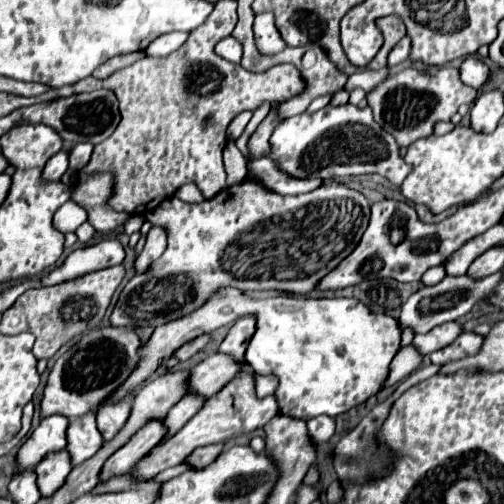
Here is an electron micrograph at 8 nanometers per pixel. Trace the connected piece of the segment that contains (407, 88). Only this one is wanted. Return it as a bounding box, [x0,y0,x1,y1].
[366,66,478,148]

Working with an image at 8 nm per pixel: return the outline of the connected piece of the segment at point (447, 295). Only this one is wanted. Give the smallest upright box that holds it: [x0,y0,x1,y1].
[398,272,502,334]

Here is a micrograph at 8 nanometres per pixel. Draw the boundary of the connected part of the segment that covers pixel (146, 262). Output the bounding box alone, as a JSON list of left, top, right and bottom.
[136,226,166,274]

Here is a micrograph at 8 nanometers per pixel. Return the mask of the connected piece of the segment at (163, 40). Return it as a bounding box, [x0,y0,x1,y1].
[146,32,188,56]

